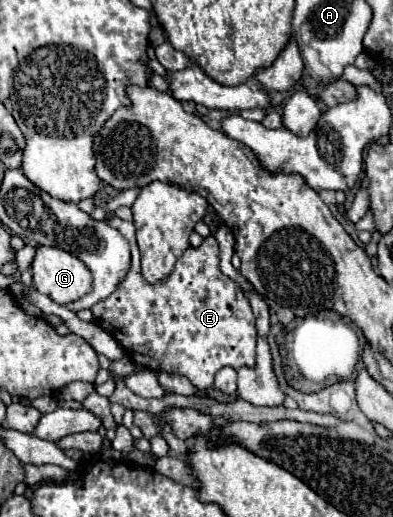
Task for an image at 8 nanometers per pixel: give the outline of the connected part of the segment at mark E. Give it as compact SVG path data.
M111 216L107 222L115 230L121 230L129 242L131 268L129 274L125 274L125 282L121 282L105 302L93 304L91 312L95 322L107 330L137 364L159 372L183 374L201 390L211 388L215 372L225 366L235 370L253 366L257 348L255 316L243 290L221 274L215 236L205 238L199 248L187 248L169 278L147 284L139 272L139 248L133 222L117 216Z

